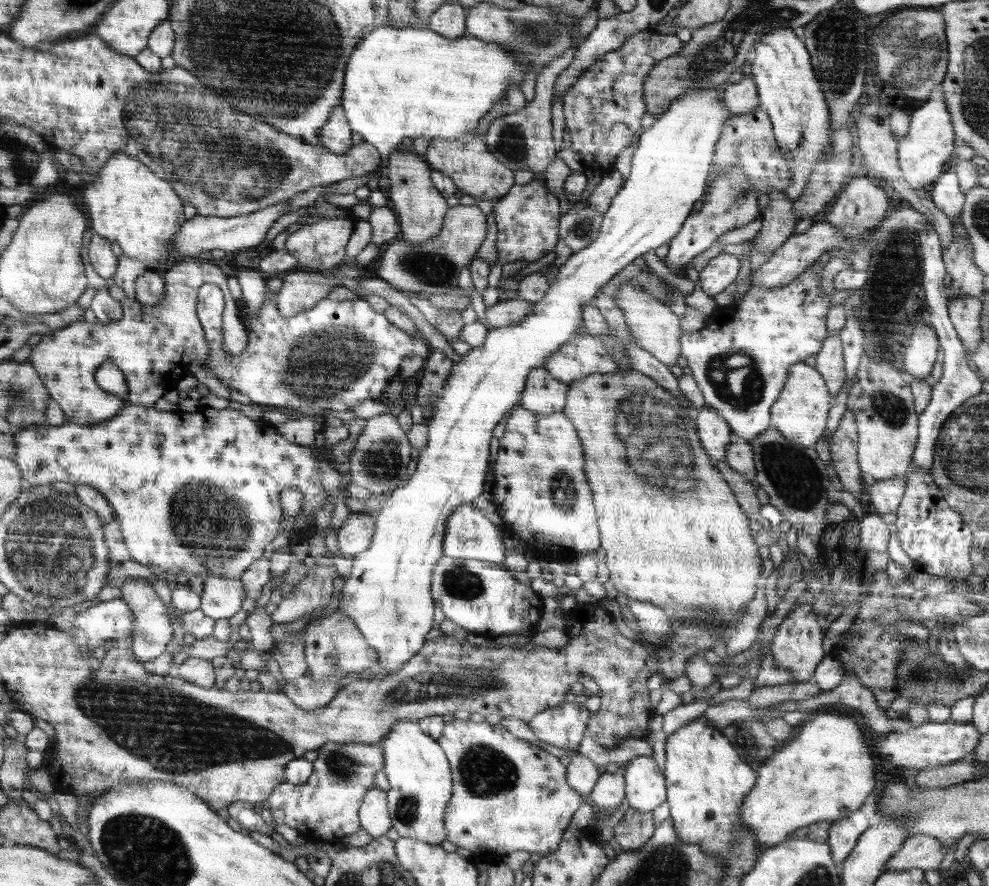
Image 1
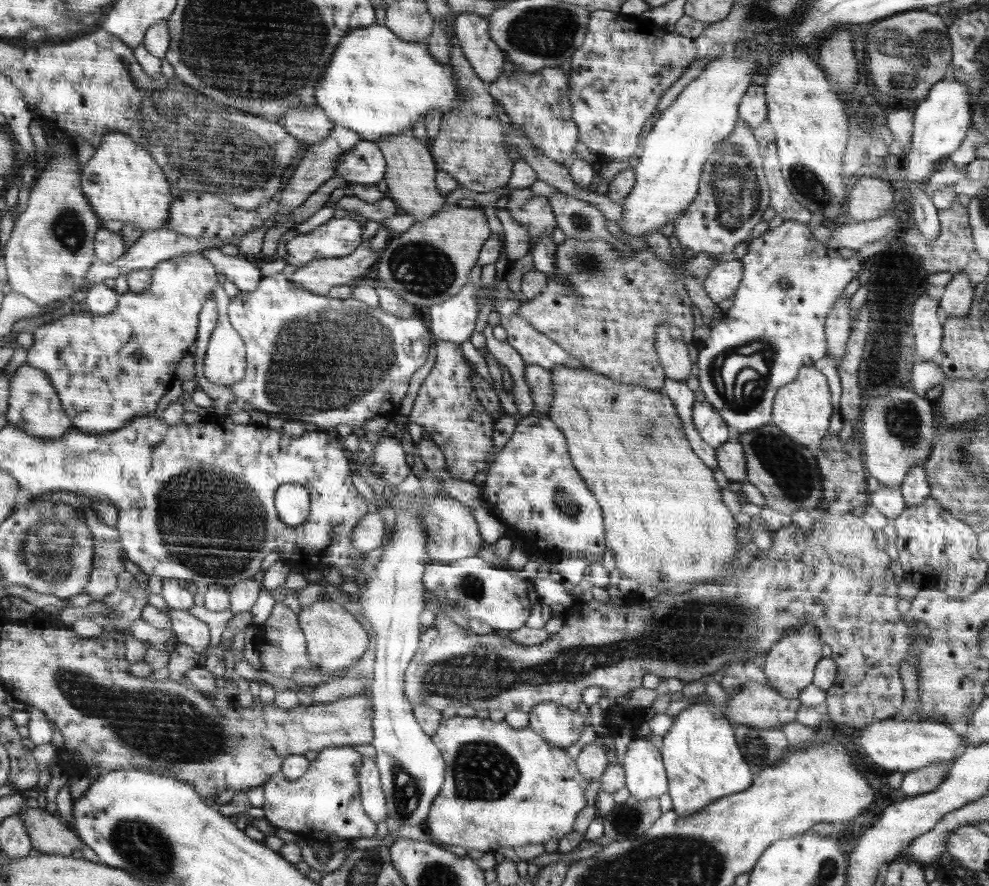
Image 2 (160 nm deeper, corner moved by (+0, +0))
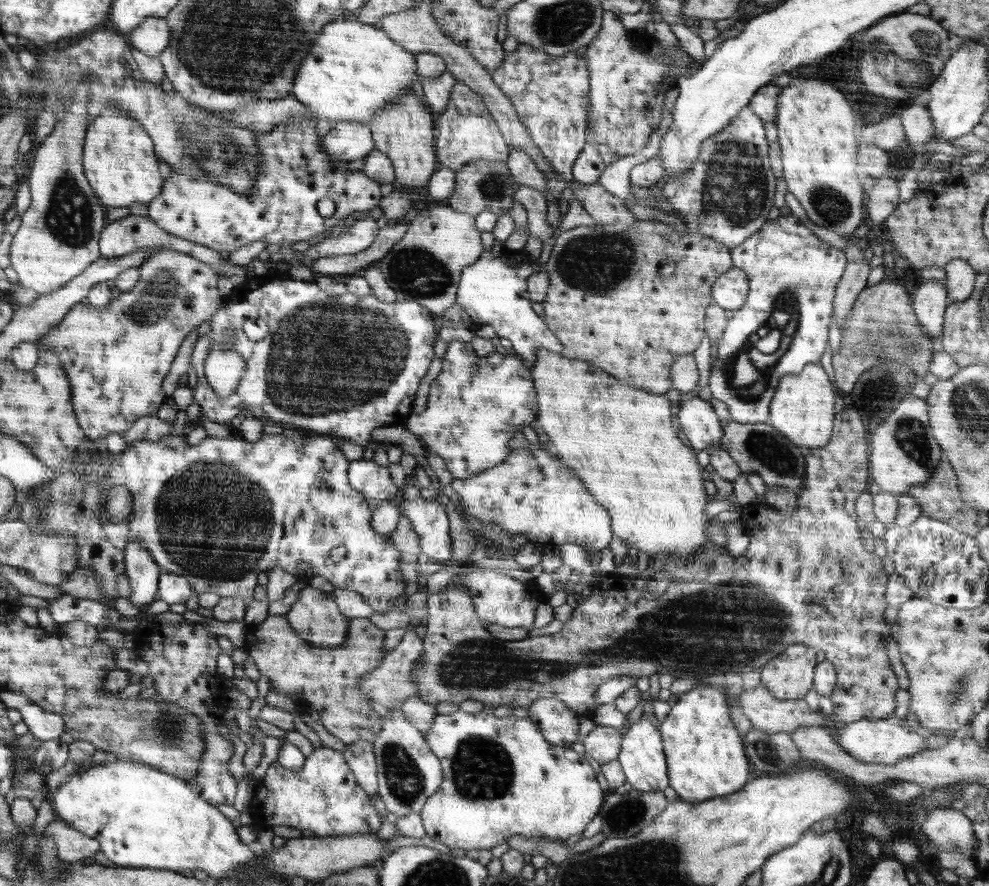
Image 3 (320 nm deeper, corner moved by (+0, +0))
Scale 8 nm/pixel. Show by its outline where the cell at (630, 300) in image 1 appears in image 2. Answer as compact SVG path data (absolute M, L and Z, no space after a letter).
M670 324L657 326L655 344L661 361L662 371L667 377L686 380L692 370L688 348L683 340L673 340L669 334Z

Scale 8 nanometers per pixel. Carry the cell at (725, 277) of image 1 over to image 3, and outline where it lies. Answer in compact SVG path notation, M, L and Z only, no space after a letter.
M733 267L717 278L713 285L712 296L720 307L732 313L743 308L747 302L749 285L747 273Z

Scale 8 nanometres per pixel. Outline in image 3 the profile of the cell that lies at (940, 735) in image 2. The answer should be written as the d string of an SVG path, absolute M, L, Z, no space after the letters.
M863 719L862 721L849 722L848 724L838 726L830 725L830 727L837 743L839 744L839 748L845 750L850 756L867 763L894 764L895 762L902 761L903 758L914 756L916 753L928 749L927 746L925 746L925 736L926 732L928 732L929 735L929 730L923 728L921 728L921 730L909 730L909 728L906 728L900 722L896 722L895 720Z

